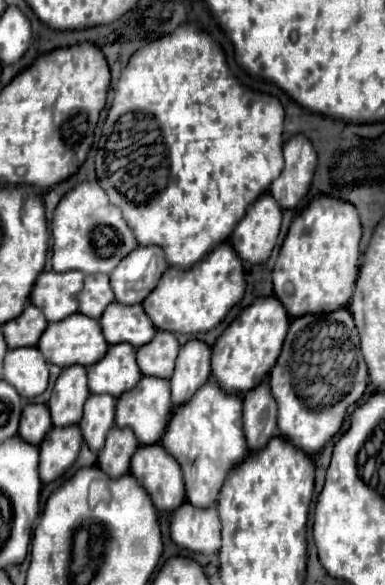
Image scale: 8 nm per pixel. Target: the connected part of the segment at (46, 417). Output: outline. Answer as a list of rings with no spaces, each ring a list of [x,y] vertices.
[[[28,403],[22,411],[20,419],[20,437],[24,441],[30,441],[32,445],[40,445],[42,437],[46,435],[46,429],[50,429],[50,409],[42,403]]]

